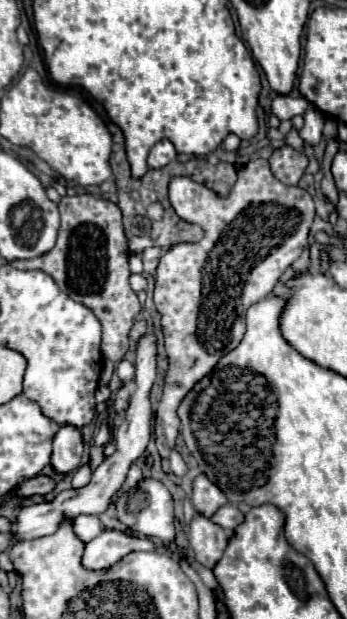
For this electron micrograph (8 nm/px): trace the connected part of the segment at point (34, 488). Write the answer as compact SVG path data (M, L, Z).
M36 475L32 479L26 479L24 485L16 491L16 495L46 495L56 487L56 481L46 475Z

